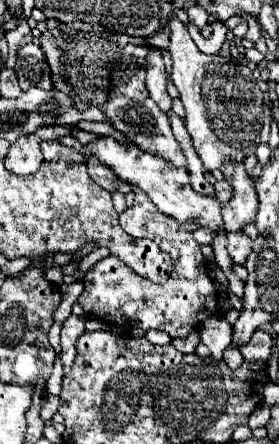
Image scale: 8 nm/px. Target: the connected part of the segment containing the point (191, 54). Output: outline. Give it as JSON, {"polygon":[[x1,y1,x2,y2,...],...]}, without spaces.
{"polygon":[[169,17,167,21,171,31,167,51,173,59,171,81,181,93,187,113,185,127,205,171,219,169,223,163,243,161,255,153,261,141,259,129,263,127,263,93,257,87,253,71,245,63,233,63,221,55,203,55,177,17]]}

